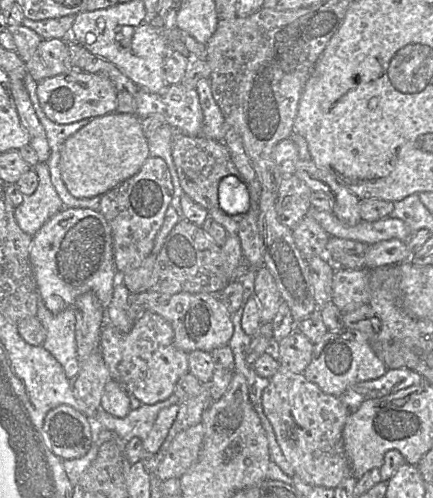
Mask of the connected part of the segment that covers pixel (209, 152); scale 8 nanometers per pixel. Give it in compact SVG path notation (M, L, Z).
M176 133L172 144L172 158L184 193L206 210L219 209L219 185L223 178L241 175L232 161L224 142L206 137L190 137Z

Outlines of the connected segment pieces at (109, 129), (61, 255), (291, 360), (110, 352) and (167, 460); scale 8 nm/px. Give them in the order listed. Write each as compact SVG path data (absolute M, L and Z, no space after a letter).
M114 112L93 118L65 140L60 150L60 170L74 197L94 198L136 175L149 157L148 139L141 119L136 114Z
M65 207L51 217L33 236L30 262L40 298L52 313L74 307L77 298L87 292L93 292L106 308L112 301L114 289L122 274L119 273L115 264L113 238L109 224L100 211L87 208Z
M295 330L278 344L274 344L274 353L280 365L294 373L303 374L311 362L313 346L304 334Z
M150 311L144 312L130 332L122 333L112 324L101 329L100 351L115 380L127 393L145 405L153 405L169 398L178 380L189 372L188 353L174 344L171 324L162 316Z
M202 423L191 426L177 434L154 475L161 481L171 478L180 479L196 461L203 435Z

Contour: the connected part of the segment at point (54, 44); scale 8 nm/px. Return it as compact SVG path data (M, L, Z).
M59 38L43 39L26 63L26 68L37 82L68 73L74 68L68 51L68 43Z

